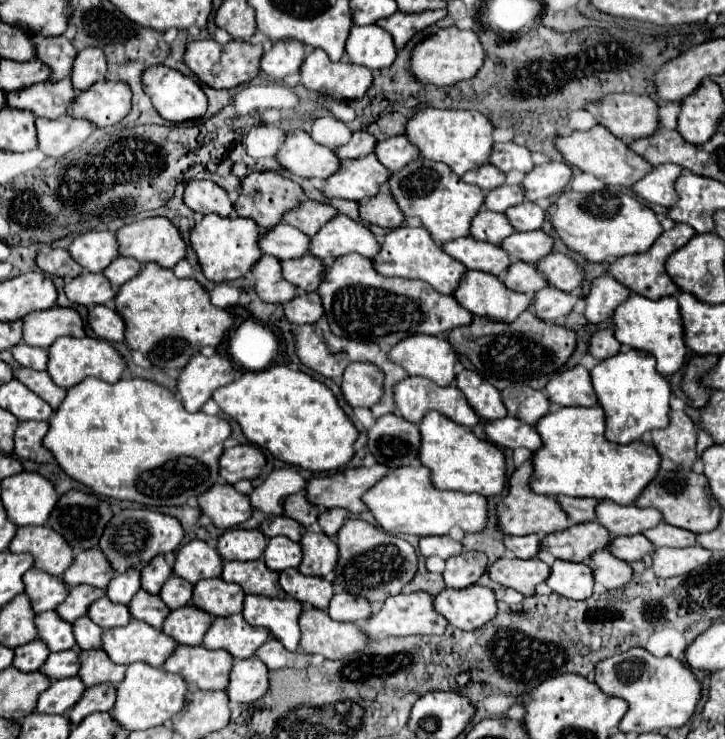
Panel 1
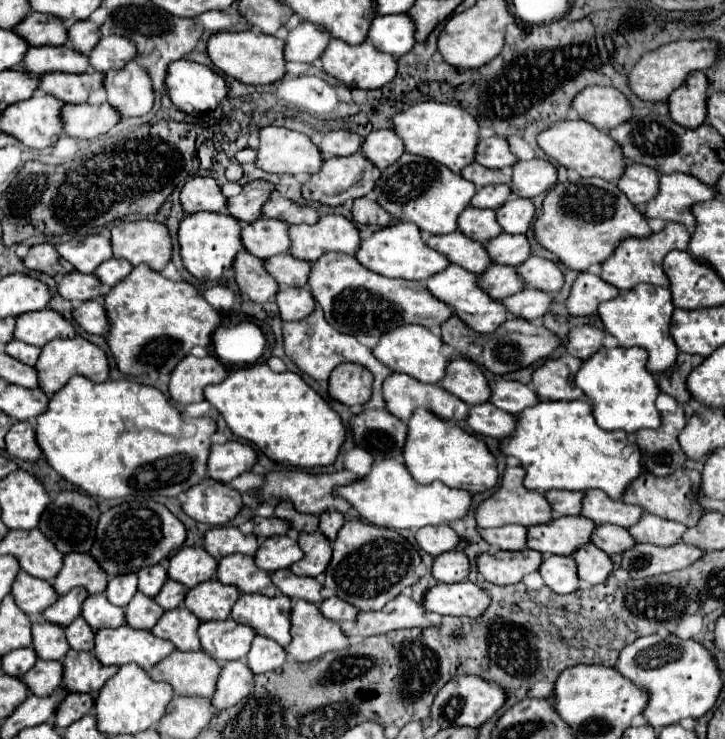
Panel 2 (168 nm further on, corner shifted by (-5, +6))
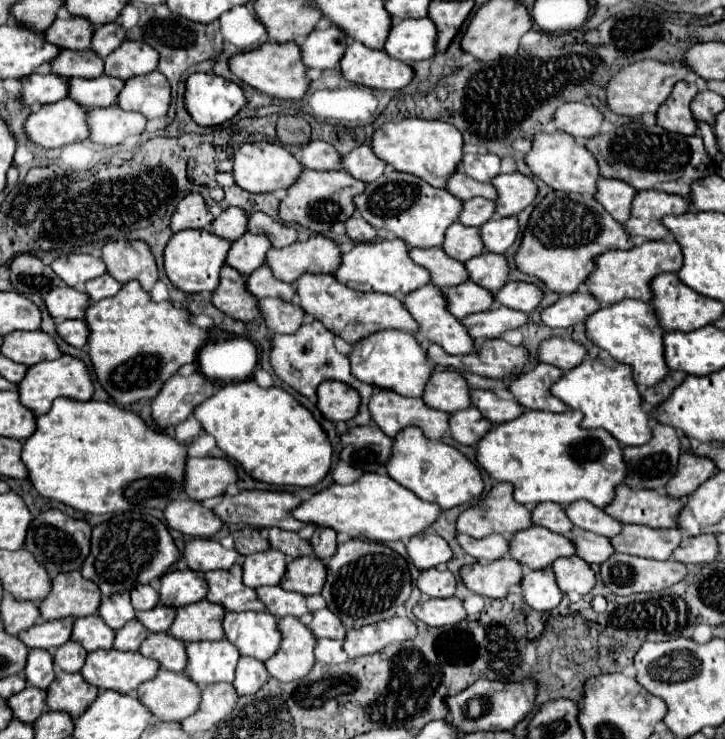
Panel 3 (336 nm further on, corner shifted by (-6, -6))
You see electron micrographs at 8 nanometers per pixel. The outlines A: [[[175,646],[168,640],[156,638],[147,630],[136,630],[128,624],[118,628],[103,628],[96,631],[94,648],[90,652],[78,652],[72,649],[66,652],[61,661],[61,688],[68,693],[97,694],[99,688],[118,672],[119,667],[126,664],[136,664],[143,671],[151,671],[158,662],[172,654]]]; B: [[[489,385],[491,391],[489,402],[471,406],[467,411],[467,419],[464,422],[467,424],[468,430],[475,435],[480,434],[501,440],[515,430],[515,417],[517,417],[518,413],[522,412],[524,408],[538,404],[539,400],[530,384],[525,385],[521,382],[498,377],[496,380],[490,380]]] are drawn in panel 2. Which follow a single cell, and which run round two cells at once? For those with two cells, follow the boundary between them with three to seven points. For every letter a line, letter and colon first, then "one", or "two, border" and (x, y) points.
A: two, border (93, 651), (92, 654), (103, 665), (118, 667)
B: two, border (489, 402), (502, 410), (514, 417)

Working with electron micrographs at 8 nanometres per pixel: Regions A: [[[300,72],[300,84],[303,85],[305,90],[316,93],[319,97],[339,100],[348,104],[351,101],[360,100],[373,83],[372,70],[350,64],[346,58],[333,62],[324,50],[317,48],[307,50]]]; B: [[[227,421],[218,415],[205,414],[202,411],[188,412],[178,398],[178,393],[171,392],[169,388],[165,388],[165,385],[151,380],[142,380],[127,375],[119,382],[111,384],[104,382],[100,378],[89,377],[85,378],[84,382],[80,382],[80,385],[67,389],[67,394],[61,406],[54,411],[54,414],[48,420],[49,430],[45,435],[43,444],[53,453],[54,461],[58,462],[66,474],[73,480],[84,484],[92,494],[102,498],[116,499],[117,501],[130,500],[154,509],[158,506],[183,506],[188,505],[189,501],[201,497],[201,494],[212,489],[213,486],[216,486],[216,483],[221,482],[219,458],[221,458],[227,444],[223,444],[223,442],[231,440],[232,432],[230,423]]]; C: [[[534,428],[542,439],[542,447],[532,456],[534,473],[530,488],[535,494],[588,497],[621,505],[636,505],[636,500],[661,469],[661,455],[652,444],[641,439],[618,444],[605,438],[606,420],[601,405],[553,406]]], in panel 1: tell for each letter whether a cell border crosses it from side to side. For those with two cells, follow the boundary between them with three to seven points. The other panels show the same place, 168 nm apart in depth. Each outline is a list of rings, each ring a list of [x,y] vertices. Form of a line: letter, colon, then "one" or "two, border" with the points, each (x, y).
A: one
B: one
C: one

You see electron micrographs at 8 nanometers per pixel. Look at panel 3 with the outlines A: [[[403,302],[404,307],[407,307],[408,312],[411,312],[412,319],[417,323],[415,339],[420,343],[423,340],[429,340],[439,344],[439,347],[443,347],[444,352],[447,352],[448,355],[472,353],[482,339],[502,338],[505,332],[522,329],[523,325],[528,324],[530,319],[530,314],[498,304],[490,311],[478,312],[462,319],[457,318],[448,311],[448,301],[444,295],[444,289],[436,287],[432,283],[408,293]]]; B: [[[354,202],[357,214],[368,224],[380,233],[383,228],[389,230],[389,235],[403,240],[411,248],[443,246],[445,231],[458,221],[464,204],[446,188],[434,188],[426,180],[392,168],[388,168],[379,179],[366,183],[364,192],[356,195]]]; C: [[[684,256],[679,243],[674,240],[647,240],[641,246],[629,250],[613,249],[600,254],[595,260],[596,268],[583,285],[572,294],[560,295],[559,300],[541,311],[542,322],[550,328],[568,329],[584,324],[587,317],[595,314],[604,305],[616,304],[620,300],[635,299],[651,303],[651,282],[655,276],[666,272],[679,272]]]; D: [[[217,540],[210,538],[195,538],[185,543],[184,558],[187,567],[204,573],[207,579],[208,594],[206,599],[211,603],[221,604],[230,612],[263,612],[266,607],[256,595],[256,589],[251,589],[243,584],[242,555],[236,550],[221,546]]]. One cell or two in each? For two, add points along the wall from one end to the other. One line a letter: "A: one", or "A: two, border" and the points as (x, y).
A: two, border (460, 319), (459, 321), (466, 328), (467, 333), (478, 342)
B: one
C: two, border (583, 288), (593, 296), (603, 305)
D: two, border (240, 562), (234, 563), (226, 569), (212, 569), (204, 573)

